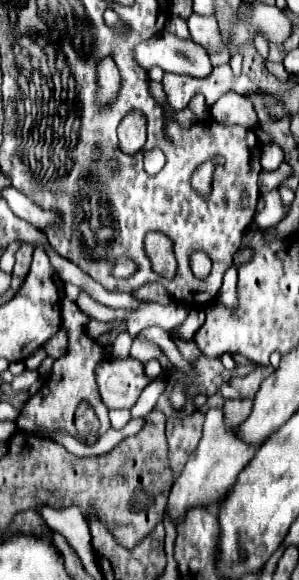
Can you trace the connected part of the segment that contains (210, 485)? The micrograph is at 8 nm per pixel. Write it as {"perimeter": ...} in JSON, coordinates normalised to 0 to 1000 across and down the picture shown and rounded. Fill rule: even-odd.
{"perimeter":[[[702,705],[689,712],[676,757],[669,757],[656,778],[635,784],[609,819],[575,836],[569,860],[562,860],[562,888],[582,898],[595,898],[602,888],[615,888],[615,881],[629,874],[696,874],[696,871],[709,871],[709,864],[722,864],[736,853],[749,853],[749,850],[763,850],[763,843],[776,843],[803,812],[843,795],[849,784],[856,784],[856,771],[816,764],[796,753],[789,736],[756,733],[749,709],[742,705]]]}

